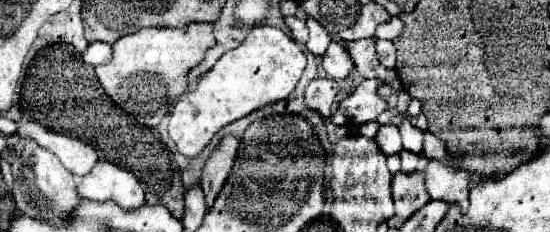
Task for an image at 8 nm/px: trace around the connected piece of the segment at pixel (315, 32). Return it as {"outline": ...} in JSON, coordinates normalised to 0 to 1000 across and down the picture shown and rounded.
{"outline":[[[560,78],[556,103],[560,103],[560,121],[564,121],[564,164],[560,164],[560,181],[556,181],[553,198],[556,198],[556,216],[560,216],[564,233],[585,250],[585,241],[593,233],[596,190],[604,181],[604,155],[600,155],[593,129],[585,129],[585,112],[582,112],[578,95],[571,95],[567,78]]]}

